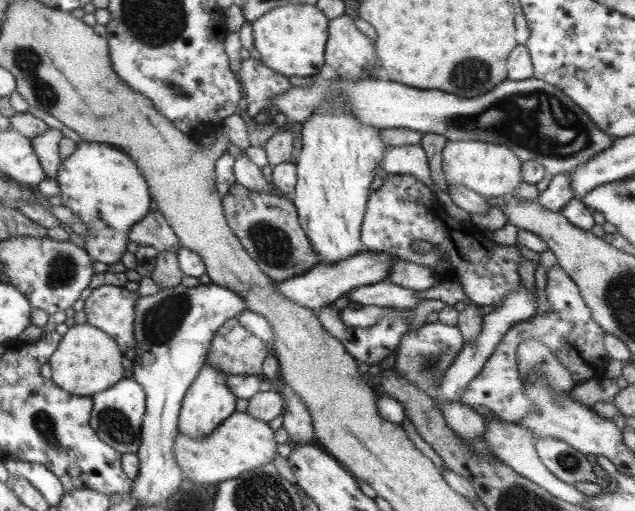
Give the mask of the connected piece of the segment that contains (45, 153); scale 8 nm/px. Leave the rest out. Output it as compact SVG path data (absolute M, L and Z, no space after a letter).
M48 128L44 134L30 139L33 151L38 157L41 169L47 178L55 179L61 163L58 152L58 142L62 134L58 129Z

